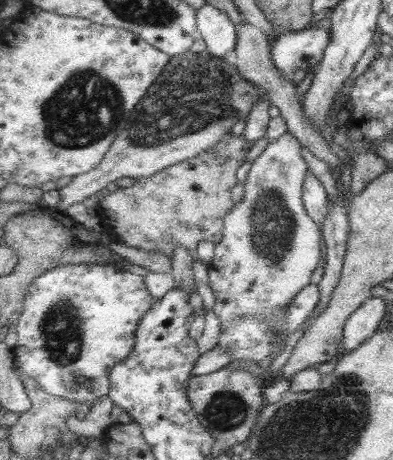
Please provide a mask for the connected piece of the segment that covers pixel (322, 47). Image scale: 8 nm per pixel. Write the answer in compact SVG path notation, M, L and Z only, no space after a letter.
M314 24L301 31L278 34L271 42L274 65L288 79L300 69L315 69L332 38L331 27L328 29Z

